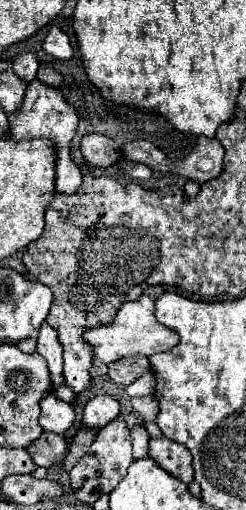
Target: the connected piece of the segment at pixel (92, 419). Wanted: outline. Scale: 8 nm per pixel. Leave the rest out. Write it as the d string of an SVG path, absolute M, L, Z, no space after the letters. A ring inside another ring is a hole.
M100 394L88 400L84 410L84 424L88 428L92 426L106 426L114 418L120 416L120 402L110 394Z

